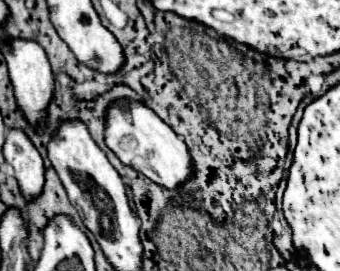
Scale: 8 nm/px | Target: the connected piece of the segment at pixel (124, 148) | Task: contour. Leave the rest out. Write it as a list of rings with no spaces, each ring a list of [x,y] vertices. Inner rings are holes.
[[[120,100],[110,104],[106,116],[106,144],[126,166],[132,166],[134,170],[142,172],[146,178],[168,190],[180,188],[186,180],[194,176],[192,158],[186,142],[144,102]]]

